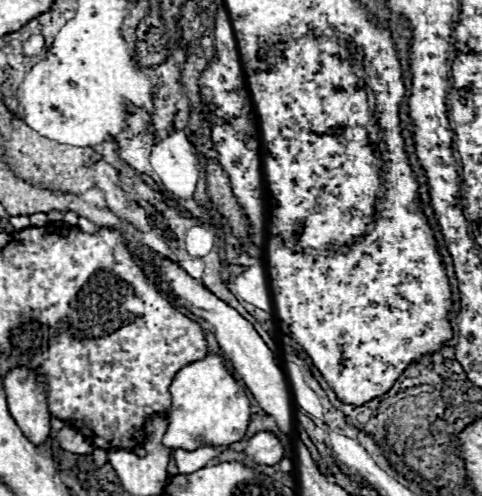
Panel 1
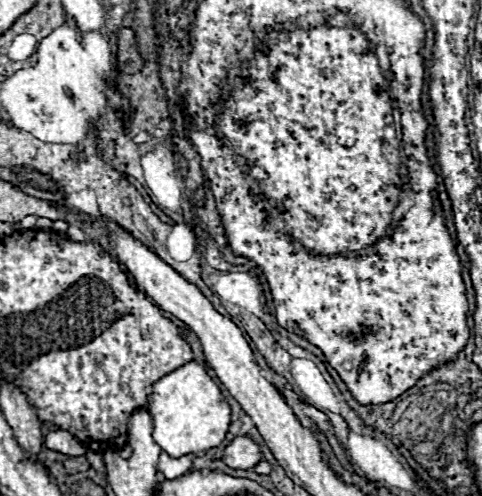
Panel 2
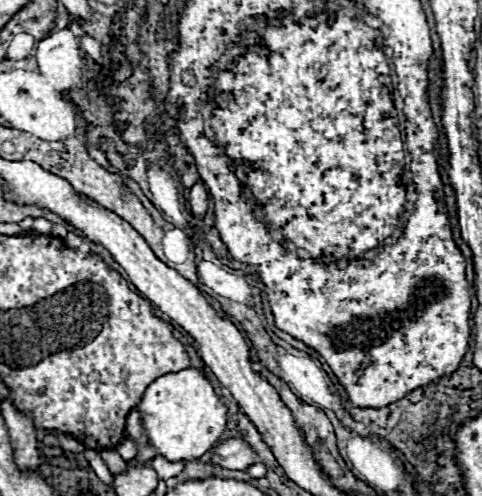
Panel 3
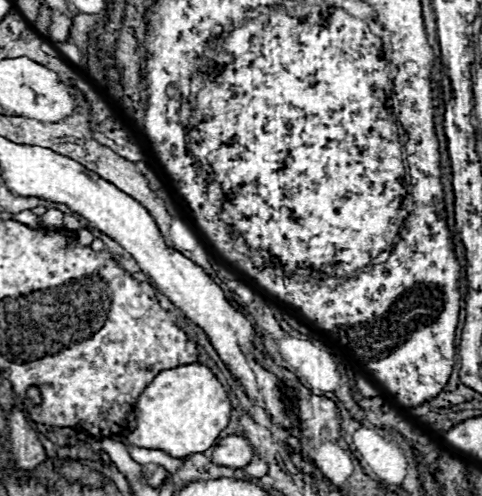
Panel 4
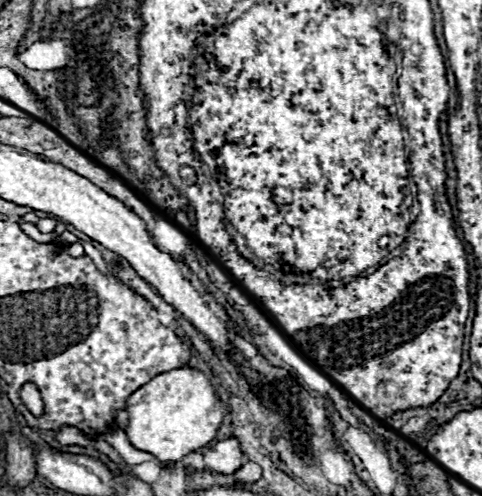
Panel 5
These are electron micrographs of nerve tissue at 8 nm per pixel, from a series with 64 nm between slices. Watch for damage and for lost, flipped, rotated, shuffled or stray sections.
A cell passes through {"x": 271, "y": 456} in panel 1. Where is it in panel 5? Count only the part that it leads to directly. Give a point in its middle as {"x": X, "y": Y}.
{"x": 225, "y": 457}

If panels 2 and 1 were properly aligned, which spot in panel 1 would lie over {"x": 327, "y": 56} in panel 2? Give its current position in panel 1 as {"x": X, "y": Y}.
{"x": 317, "y": 57}

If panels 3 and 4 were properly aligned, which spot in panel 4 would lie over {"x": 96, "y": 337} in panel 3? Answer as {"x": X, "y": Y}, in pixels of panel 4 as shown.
{"x": 105, "y": 328}

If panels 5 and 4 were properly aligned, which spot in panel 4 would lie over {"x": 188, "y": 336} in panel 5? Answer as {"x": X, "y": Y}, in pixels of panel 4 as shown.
{"x": 191, "y": 335}

